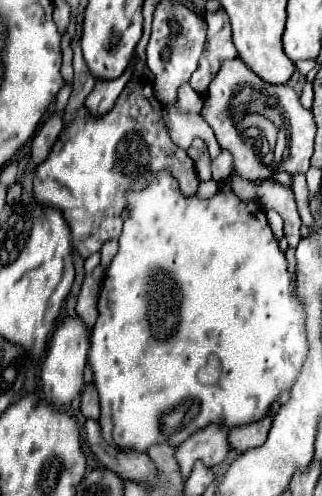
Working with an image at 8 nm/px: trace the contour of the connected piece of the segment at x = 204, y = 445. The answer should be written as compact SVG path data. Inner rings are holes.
M208 425L198 433L190 435L178 449L176 459L180 465L182 479L188 479L194 463L200 459L206 467L214 467L226 461L230 453L228 443L228 427L224 425Z

